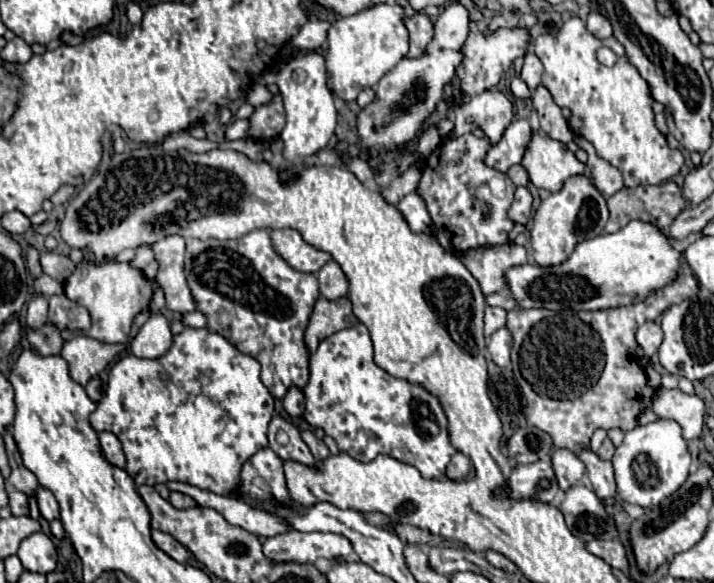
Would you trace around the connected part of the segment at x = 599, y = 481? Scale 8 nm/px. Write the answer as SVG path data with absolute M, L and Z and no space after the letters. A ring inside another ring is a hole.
M583 448L577 458L585 464L587 476L593 484L593 490L599 494L601 500L615 496L615 478L613 478L613 466L609 460L601 460L599 454L595 454L591 448Z

